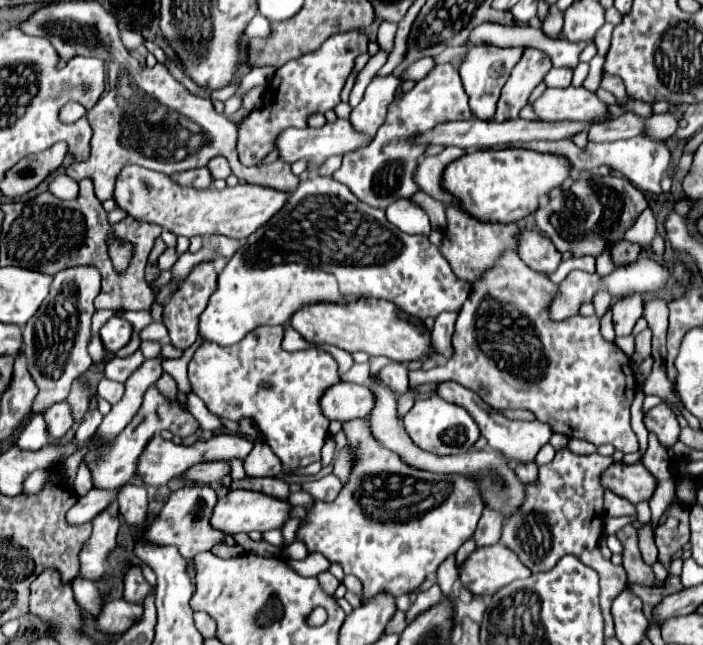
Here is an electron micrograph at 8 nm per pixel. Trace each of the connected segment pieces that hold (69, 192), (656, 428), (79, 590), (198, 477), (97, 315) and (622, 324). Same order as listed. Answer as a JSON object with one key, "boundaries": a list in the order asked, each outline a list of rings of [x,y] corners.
{"boundaries":[[[[55,174],[49,180],[49,192],[61,200],[71,200],[79,194],[79,184],[67,174]]],[[[659,404],[655,408],[651,408],[649,412],[645,412],[645,418],[643,418],[645,426],[649,432],[655,432],[659,442],[669,448],[671,444],[677,442],[677,436],[679,436],[679,422],[675,418],[675,414],[667,408],[667,404]]],[[[83,576],[73,578],[71,586],[73,586],[73,592],[75,592],[77,604],[81,604],[87,612],[91,612],[93,616],[97,616],[99,610],[101,610],[101,604],[103,604],[99,588],[91,580],[87,580]]],[[[201,462],[191,466],[179,478],[189,484],[213,484],[229,474],[229,462]]],[[[96,310],[92,317],[91,333],[92,335],[98,334],[101,326],[105,324],[107,317],[111,318],[115,312],[111,310]]],[[[631,294],[627,298],[621,298],[613,306],[613,324],[615,324],[615,334],[617,336],[629,336],[635,322],[643,314],[643,296],[641,294]]]]}

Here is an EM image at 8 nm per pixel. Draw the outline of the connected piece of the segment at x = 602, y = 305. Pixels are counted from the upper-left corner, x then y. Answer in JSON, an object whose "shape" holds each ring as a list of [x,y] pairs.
{"shape":[[[603,290],[603,292],[597,292],[595,296],[593,296],[593,306],[595,306],[595,314],[601,318],[603,314],[605,314],[605,310],[609,308],[609,302],[611,302],[611,298],[609,298],[609,292],[607,290]]]}

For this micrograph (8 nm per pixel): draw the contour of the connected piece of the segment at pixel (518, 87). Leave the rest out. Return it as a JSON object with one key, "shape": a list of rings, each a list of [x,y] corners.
{"shape":[[[525,48],[521,60],[509,74],[501,90],[501,98],[497,102],[495,120],[503,122],[509,118],[519,118],[521,108],[527,104],[533,88],[545,78],[551,68],[551,60],[547,54],[535,48]]]}

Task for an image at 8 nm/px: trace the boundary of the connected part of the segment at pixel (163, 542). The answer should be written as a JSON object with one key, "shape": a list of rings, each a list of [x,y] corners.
{"shape":[[[185,486],[173,492],[163,504],[161,512],[149,520],[149,526],[143,530],[141,538],[155,546],[175,546],[183,558],[193,558],[199,552],[207,552],[213,546],[221,544],[227,534],[211,526],[211,514],[217,502],[217,494],[211,486]]]}

